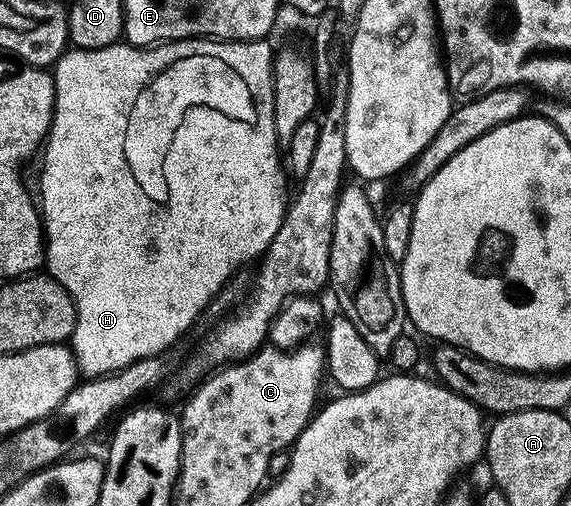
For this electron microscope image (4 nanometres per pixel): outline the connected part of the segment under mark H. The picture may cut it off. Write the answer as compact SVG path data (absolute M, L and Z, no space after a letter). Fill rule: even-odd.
M191 38L188 40L172 40L165 44L155 44L149 48L135 48L134 45L119 42L107 48L75 48L71 47L64 55L52 65L52 75L54 78L54 117L50 122L50 133L44 141L41 149L42 169L38 172L38 192L36 188L36 200L40 205L40 219L44 233L44 268L49 275L53 276L64 290L74 299L74 305L78 311L78 321L74 327L72 337L72 351L74 358L78 362L78 371L83 377L95 378L98 376L108 376L119 372L122 368L127 368L137 360L155 356L161 352L173 349L174 343L189 330L194 324L194 319L201 312L205 313L209 309L211 300L222 291L223 287L230 283L232 277L239 271L241 264L246 264L249 260L257 261L265 253L266 248L272 242L276 230L282 225L282 217L288 207L287 201L282 201L282 195L286 192L286 180L284 175L284 160L278 156L280 141L274 129L274 110L272 100L262 91L269 89L272 84L272 55L270 48L266 45L265 39L261 40L215 40L213 38Z

